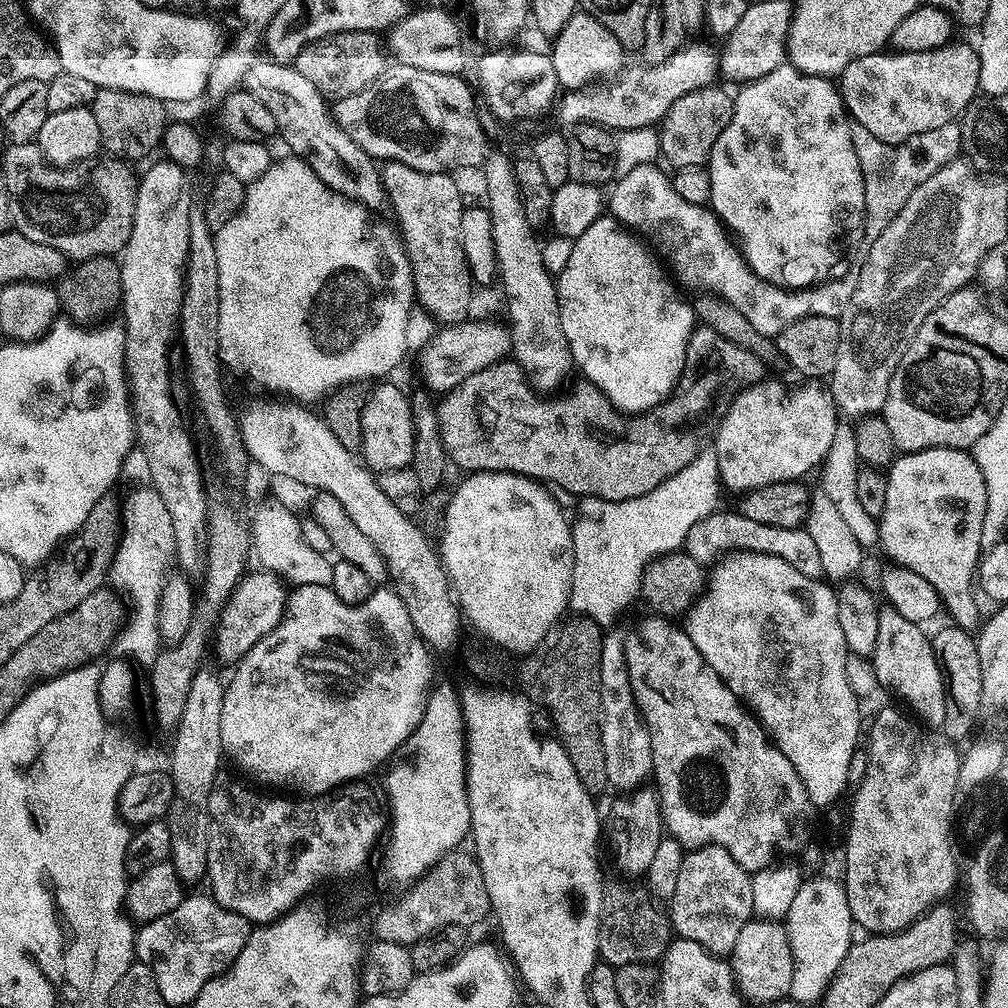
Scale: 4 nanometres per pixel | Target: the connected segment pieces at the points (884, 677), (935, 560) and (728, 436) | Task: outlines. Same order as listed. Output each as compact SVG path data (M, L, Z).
M890 606L883 607L870 663L881 689L888 689L902 698L922 719L925 727L938 730L943 727L946 718L945 684L934 658L931 637L924 631L921 625L910 622Z
M927 448L921 452L897 455L886 475L886 510L878 517L879 547L884 548L891 563L914 570L914 574L922 574L922 578L926 578L926 582L934 586L941 598L943 611L952 615L951 623L955 627L979 629L982 615L980 616L980 604L976 601L978 592L974 587L974 577L985 547L984 524L986 528L990 520L989 477L978 470L978 462L971 451L963 448Z
M766 378L760 383L748 388L742 394L736 396L736 401L730 406L730 410L724 415L724 421L720 423L719 428L716 430L714 437L714 451L718 460L717 474L720 477L721 485L725 489L728 488L732 492L744 492L743 494L751 494L759 490L759 488L765 488L771 484L778 484L780 482L786 482L787 480L799 480L807 477L807 472L814 473L823 465L827 458L828 452L831 447L834 446L836 431L838 429L838 413L836 411L836 403L832 397L831 391L827 387L819 388L819 383L816 382L804 382L801 388L787 388L784 384L779 384L776 380Z

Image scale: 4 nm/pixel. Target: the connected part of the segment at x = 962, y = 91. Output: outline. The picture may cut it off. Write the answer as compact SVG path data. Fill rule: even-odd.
M950 42L943 48L926 50L925 52L902 52L885 50L875 52L866 58L858 58L846 66L846 70L838 77L840 97L849 117L859 127L865 128L874 138L887 144L902 144L918 134L926 134L926 130L935 130L938 126L959 121L960 115L968 108L968 103L980 92L978 82L978 54L975 47L969 44Z

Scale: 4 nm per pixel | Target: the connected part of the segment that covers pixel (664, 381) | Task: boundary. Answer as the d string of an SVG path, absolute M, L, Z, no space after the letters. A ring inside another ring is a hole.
M601 214L571 243L569 261L555 281L562 334L566 334L573 365L578 372L580 368L579 375L583 379L597 384L606 393L609 402L621 412L647 412L666 400L676 387L677 380L673 376L664 376L664 372L668 372L672 356L684 356L688 348L688 338L698 320L693 305L676 293L677 285L658 263L657 257L615 216Z

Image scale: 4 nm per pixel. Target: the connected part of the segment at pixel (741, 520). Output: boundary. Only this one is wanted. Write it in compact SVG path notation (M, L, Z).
M720 508L694 524L686 538L684 550L705 568L715 565L730 553L752 552L782 558L784 562L790 563L794 570L801 571L806 577L819 579L822 574L818 546L815 545L814 538L810 537L806 528L787 530L769 526L766 523L751 521L740 510L730 512Z

